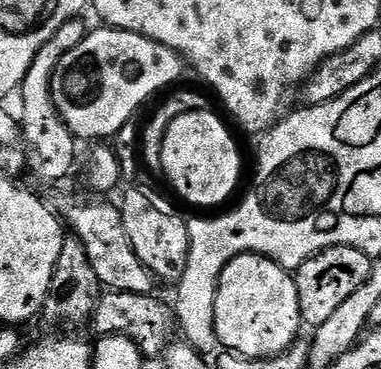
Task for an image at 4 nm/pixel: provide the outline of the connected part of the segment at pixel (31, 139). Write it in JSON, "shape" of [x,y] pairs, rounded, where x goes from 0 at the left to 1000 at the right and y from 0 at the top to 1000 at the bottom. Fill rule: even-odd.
{"shape":[[[218,57],[176,60],[131,103],[126,117],[79,173],[79,195],[68,195],[63,222],[47,247],[47,268],[63,290],[47,298],[47,328],[58,344],[58,396],[73,404],[73,450],[94,482],[115,493],[157,493],[189,461],[199,439],[199,396],[205,377],[168,341],[168,328],[147,306],[136,271],[136,209],[152,173],[205,119],[215,119],[226,89]]]}

